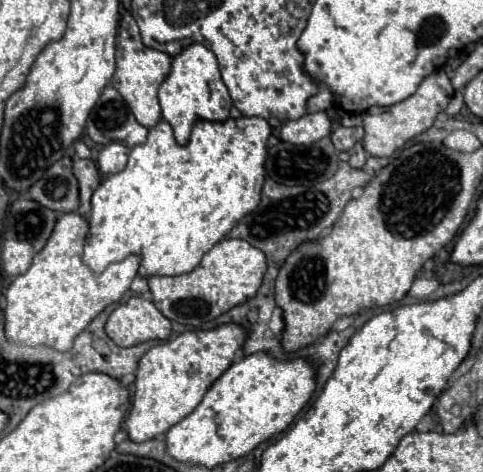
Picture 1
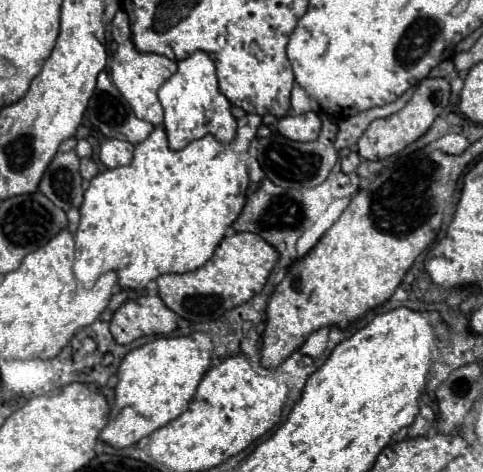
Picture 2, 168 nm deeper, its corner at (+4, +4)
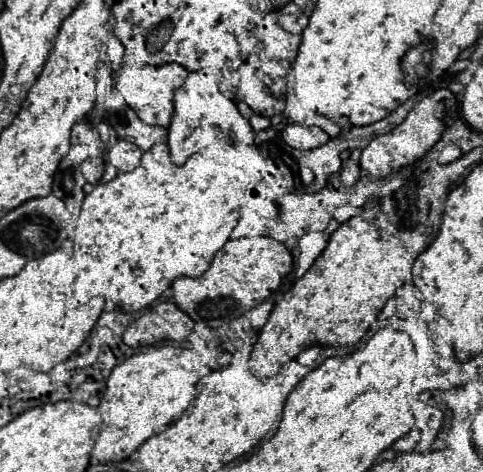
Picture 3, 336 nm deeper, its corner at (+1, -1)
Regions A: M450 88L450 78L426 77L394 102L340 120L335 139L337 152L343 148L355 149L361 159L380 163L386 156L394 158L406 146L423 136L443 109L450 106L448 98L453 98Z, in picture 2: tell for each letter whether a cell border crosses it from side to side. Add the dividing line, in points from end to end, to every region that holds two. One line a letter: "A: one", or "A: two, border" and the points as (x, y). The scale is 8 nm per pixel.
A: two, border (415, 87), (400, 109), (385, 117), (377, 117), (363, 131), (357, 140), (356, 149)

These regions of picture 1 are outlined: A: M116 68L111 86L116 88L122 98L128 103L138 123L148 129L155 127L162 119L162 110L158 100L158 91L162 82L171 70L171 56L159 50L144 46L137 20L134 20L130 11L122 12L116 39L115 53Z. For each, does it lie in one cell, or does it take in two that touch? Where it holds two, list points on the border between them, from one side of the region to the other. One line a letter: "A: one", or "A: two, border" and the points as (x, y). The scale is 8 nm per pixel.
A: one

